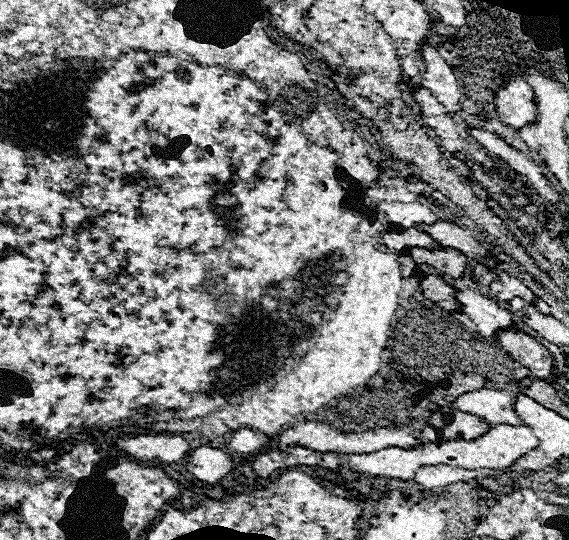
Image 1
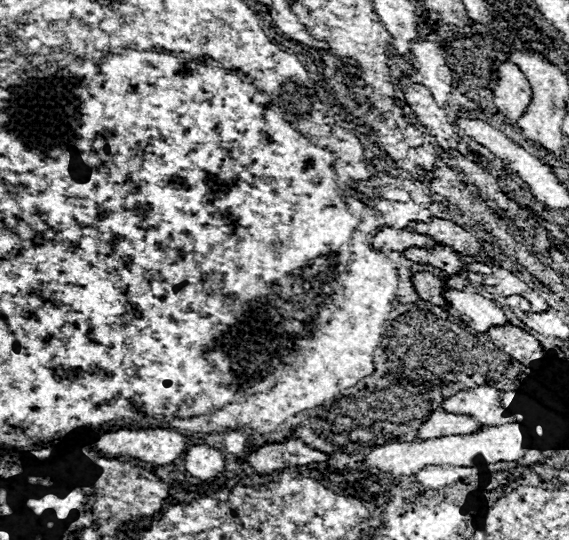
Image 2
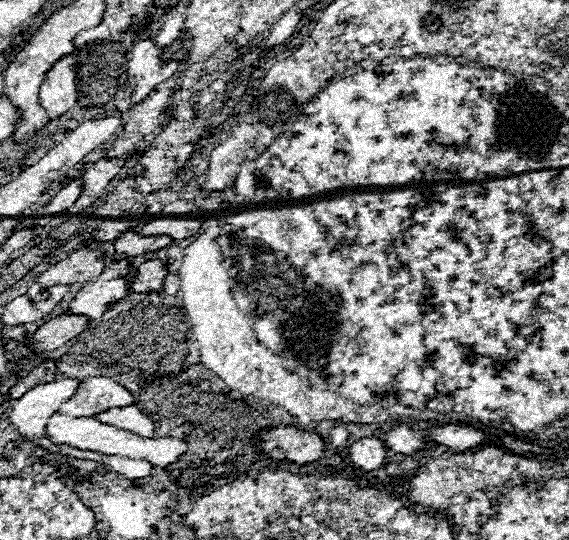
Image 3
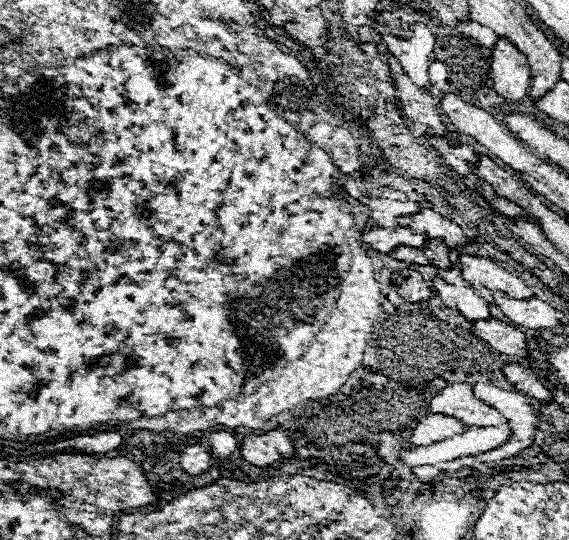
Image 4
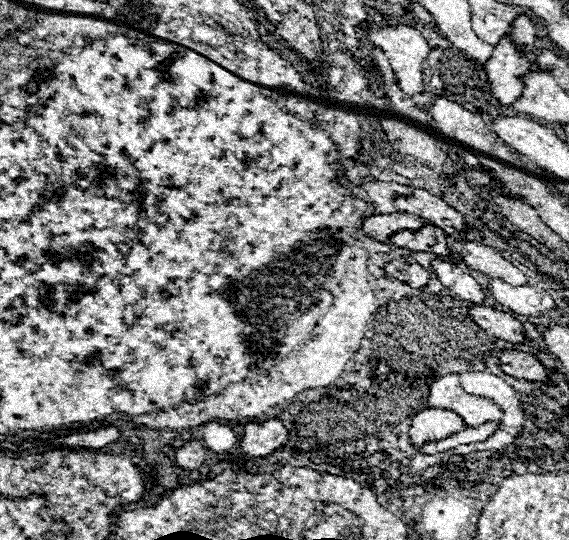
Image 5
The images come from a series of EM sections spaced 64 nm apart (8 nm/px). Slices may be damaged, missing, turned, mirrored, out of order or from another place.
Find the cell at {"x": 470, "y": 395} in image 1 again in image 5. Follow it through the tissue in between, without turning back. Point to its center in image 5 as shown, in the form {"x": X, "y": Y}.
{"x": 446, "y": 392}

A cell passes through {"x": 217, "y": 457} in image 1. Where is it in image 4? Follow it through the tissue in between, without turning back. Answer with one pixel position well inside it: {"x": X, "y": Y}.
{"x": 195, "y": 459}

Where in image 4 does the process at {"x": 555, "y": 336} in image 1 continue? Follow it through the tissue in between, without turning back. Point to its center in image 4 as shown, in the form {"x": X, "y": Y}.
{"x": 533, "y": 313}

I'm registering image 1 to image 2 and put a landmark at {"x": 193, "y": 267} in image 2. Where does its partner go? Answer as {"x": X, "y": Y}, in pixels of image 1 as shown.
{"x": 193, "y": 267}

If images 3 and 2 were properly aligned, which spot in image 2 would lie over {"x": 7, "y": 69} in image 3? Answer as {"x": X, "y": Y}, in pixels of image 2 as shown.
{"x": 561, "y": 62}

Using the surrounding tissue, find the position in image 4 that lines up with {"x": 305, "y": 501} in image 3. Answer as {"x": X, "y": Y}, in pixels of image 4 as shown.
{"x": 263, "y": 507}

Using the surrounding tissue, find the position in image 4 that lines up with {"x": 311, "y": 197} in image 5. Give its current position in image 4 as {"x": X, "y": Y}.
{"x": 307, "y": 209}

